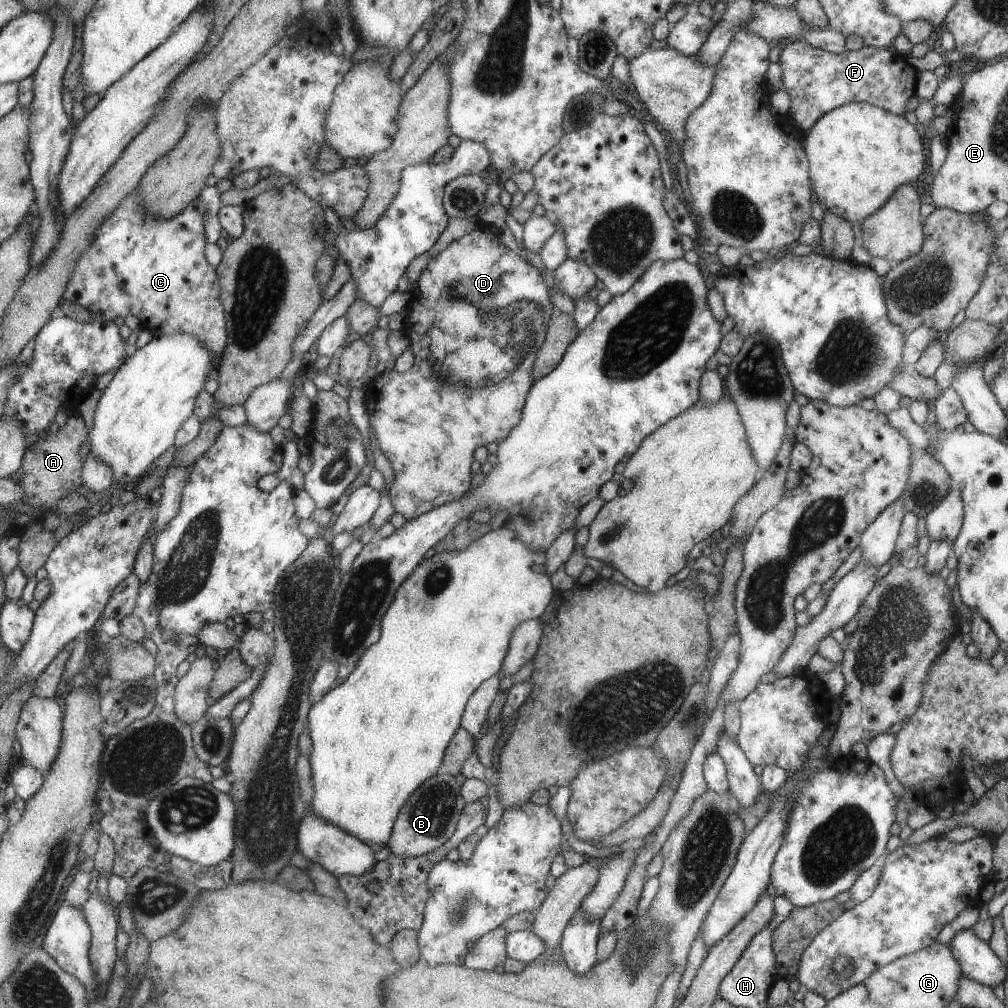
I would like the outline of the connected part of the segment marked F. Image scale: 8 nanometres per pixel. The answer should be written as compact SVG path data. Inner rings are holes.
M795 39L782 43L777 63L781 70L781 84L790 98L787 113L794 120L797 128L804 133L823 114L850 102L863 102L893 114L904 114L907 98L913 94L913 88L915 88L915 70L901 56L897 56L897 62L895 62L895 56L893 52L889 52L889 47L875 48L863 45L859 50L828 53L823 48L813 48L803 40Z

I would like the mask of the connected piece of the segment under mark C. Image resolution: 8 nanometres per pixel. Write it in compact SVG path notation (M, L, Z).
M133 188L119 204L119 208L109 218L105 218L105 222L97 230L93 244L79 258L62 300L80 303L95 320L101 318L105 322L119 316L124 319L128 314L133 314L139 319L141 329L150 331L154 336L173 336L181 332L191 334L199 342L203 342L207 350L211 350L211 356L215 358L215 364L218 364L226 346L226 315L219 300L217 275L203 256L206 239L203 214L206 214L207 206L197 197L183 212L171 216L169 220L153 218L139 206L137 189Z

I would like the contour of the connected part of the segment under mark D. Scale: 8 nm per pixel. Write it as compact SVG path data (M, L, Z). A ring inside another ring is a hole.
M485 226L485 228L476 228L461 236L457 240L448 244L433 258L427 260L425 268L421 271L419 278L416 280L416 286L412 293L410 301L411 314L419 316L416 322L407 322L407 336L409 339L409 348L413 354L413 366L404 372L396 372L393 370L385 374L381 374L377 378L373 378L365 387L366 407L369 418L368 424L371 430L375 432L375 442L379 447L379 452L389 460L390 467L393 471L393 482L387 490L387 494L395 512L399 512L405 520L413 520L421 514L429 512L441 506L449 504L457 498L461 498L463 494L467 494L469 488L469 464L473 462L471 452L477 446L483 446L489 442L501 442L503 438L510 433L510 430L521 420L522 406L529 396L531 385L534 384L534 378L531 375L531 369L534 366L535 357L546 338L547 328L550 324L549 316L551 314L551 300L549 300L549 288L545 284L545 280L541 278L541 274L533 266L527 266L527 262L515 254L514 251L505 247L495 232ZM505 379L505 386L491 386L493 382L497 383Z

